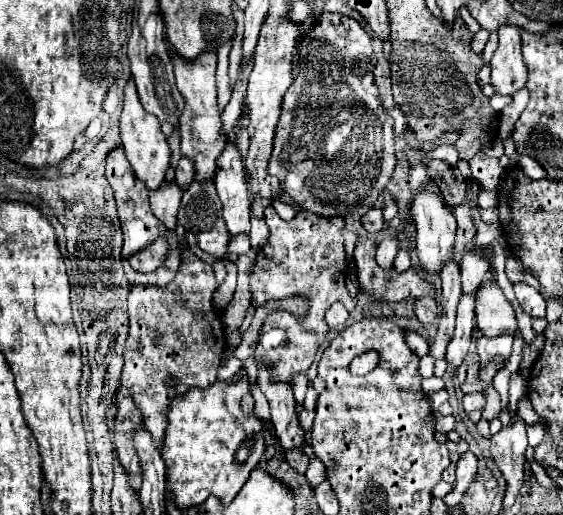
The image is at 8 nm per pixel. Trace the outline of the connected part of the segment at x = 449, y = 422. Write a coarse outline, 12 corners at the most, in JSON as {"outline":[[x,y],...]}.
{"outline":[[437,416],[437,432],[455,430],[457,420],[453,416]]}

